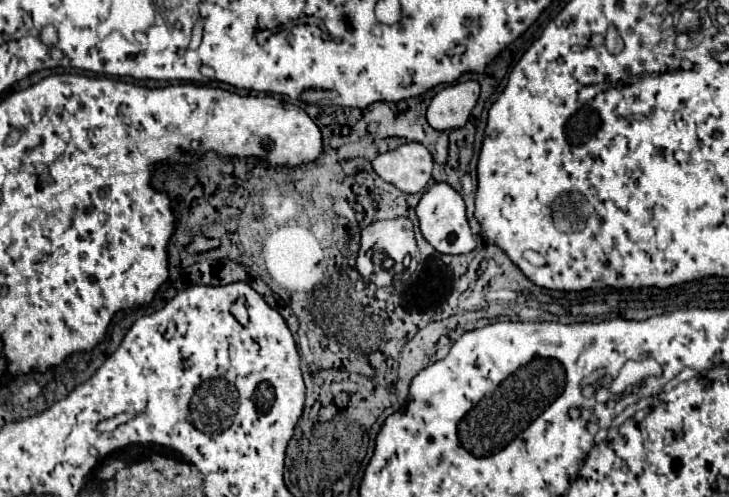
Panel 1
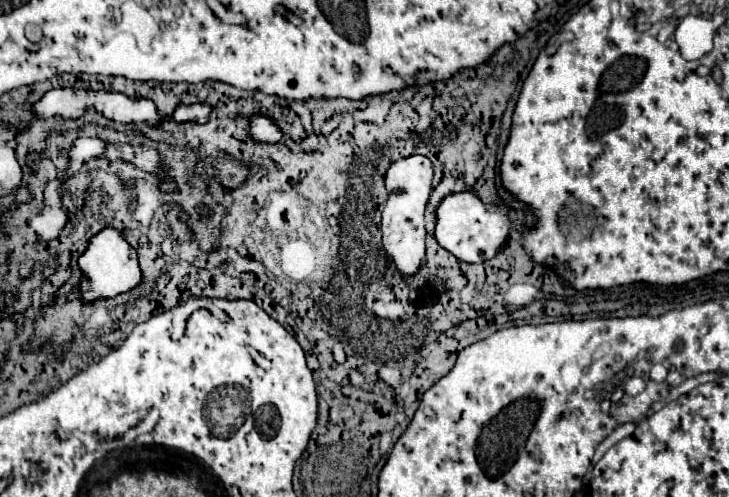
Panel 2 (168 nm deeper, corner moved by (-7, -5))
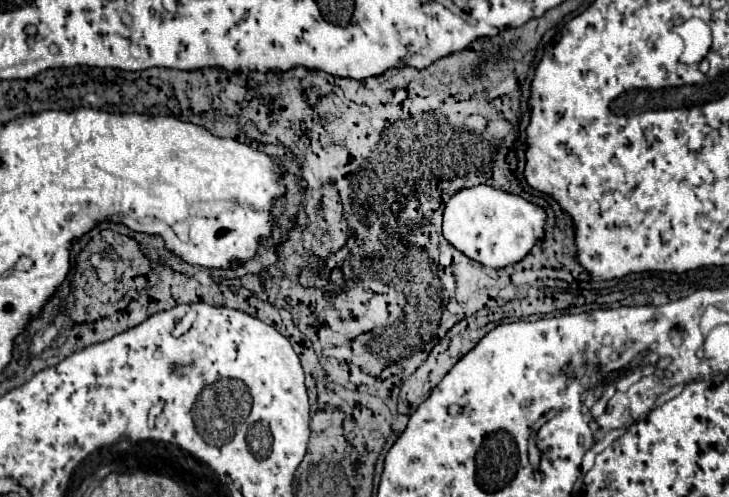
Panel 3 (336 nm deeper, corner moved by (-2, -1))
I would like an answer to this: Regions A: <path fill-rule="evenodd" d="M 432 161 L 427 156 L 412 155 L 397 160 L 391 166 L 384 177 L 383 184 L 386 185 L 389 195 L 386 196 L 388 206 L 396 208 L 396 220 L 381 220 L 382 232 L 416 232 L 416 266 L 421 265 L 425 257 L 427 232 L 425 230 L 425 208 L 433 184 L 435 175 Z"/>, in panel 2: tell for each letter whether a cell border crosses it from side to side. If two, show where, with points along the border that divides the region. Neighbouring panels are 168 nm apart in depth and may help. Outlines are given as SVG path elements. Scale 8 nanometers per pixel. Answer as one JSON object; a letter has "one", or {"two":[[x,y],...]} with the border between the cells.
{"A":"one"}

